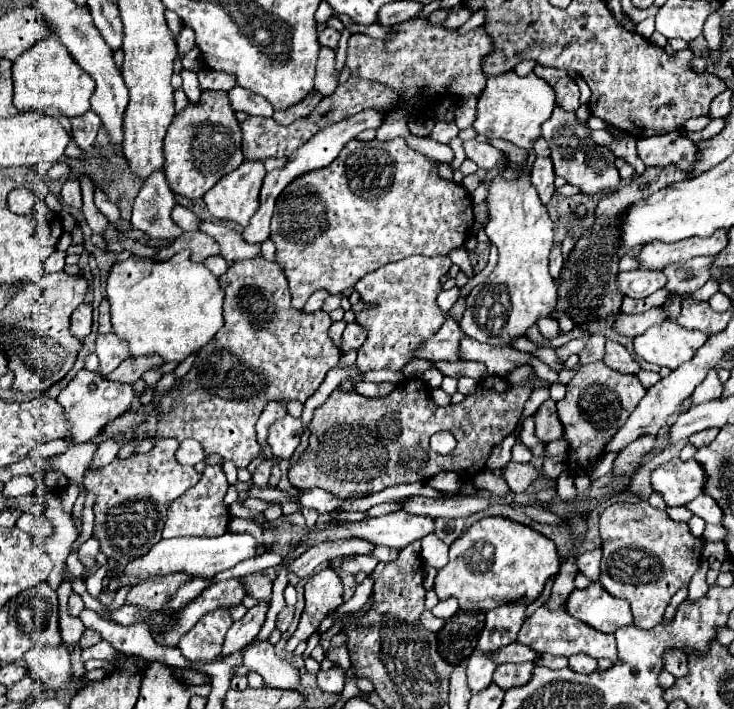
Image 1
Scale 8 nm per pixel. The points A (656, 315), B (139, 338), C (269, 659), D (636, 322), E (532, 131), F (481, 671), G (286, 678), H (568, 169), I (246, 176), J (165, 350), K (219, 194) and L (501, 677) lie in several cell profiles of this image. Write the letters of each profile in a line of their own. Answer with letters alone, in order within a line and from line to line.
A D
B J
C G
E
F
H
I K
L

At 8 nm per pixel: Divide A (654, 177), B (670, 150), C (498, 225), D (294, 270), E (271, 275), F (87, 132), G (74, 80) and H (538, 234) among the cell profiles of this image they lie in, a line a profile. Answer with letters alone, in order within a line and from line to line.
A
B
C H
D
E
F
G

